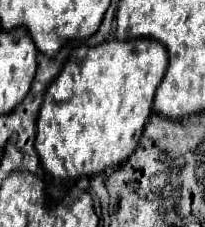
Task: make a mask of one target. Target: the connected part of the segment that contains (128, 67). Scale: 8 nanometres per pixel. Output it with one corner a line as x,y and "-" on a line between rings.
131,39
131,41
107,41
99,47
79,47
65,63
59,77
49,85
39,119
35,149
41,167
51,177
51,201
59,201
67,193
67,179
91,177
103,173
107,167
121,165
135,151
145,121
151,115
153,95
167,69
167,49
155,39

